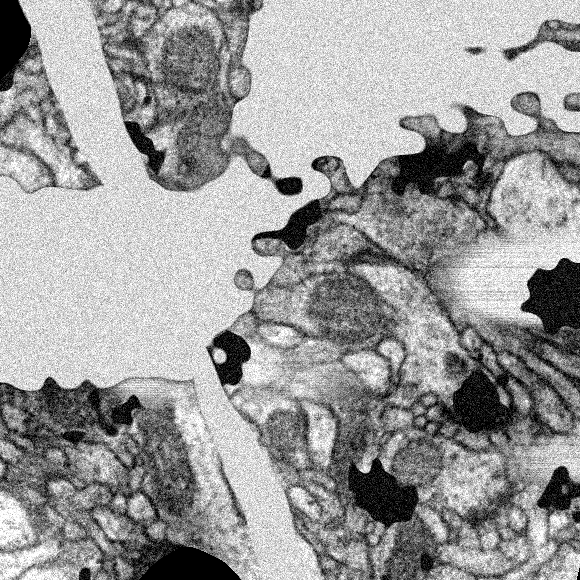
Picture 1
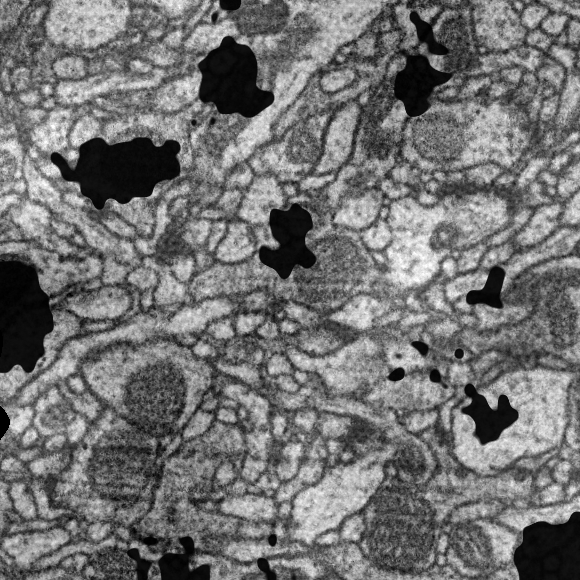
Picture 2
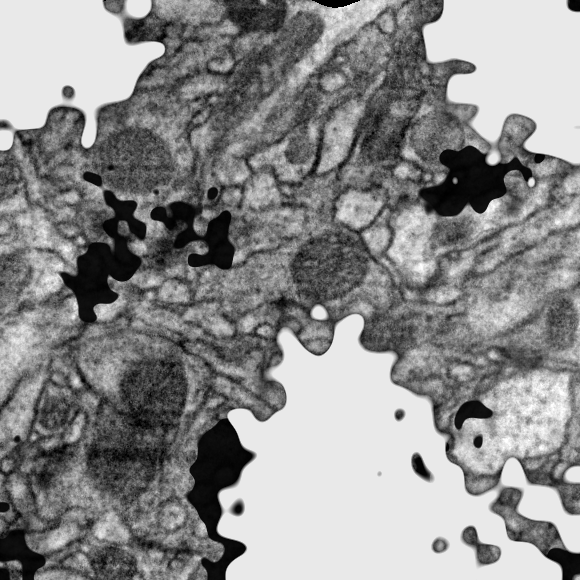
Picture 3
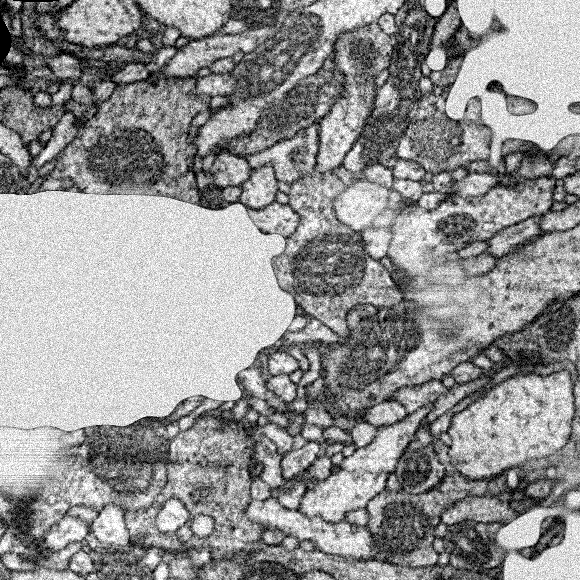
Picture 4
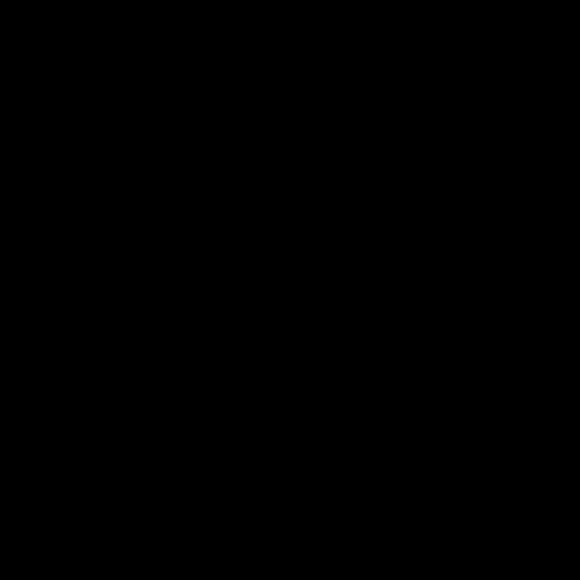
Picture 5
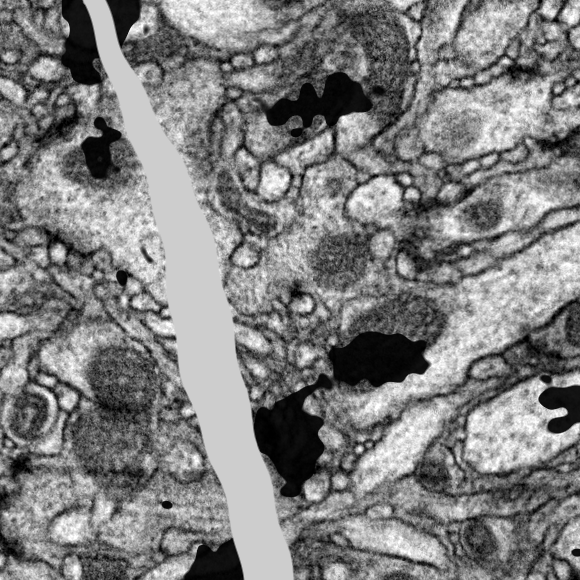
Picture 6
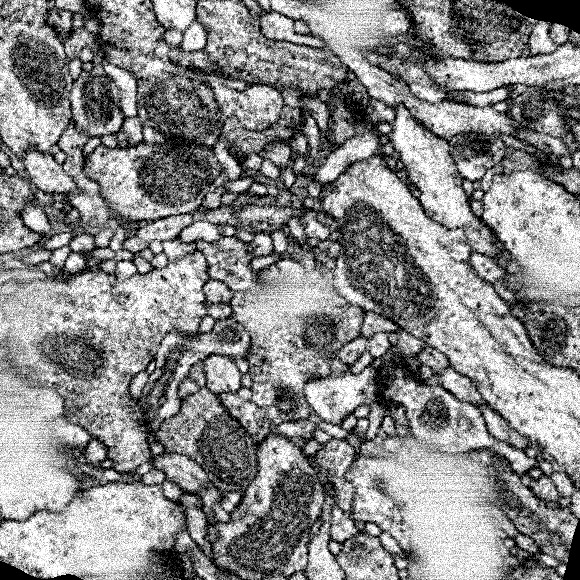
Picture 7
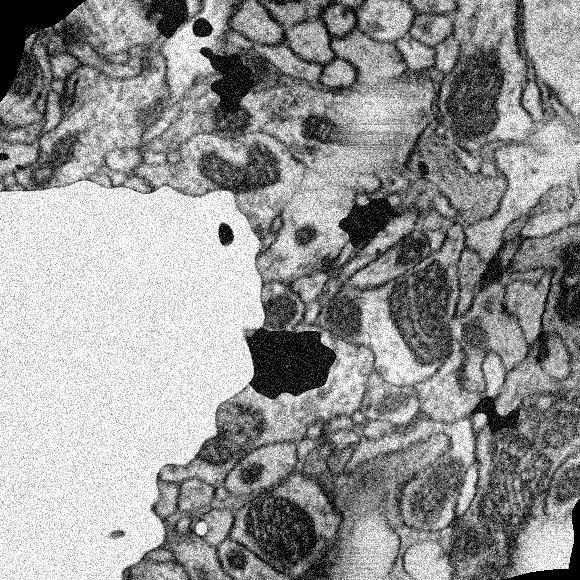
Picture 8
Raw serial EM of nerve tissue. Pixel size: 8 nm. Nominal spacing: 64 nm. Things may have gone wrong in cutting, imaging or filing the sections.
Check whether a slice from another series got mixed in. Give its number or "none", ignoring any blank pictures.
8

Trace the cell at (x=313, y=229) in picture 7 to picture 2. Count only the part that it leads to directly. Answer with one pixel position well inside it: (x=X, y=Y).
(x=279, y=365)

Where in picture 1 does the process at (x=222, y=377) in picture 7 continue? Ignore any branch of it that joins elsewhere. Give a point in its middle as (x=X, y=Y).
(x=258, y=361)

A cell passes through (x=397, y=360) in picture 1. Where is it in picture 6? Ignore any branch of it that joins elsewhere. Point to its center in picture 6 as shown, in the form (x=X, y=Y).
(x=382, y=245)

